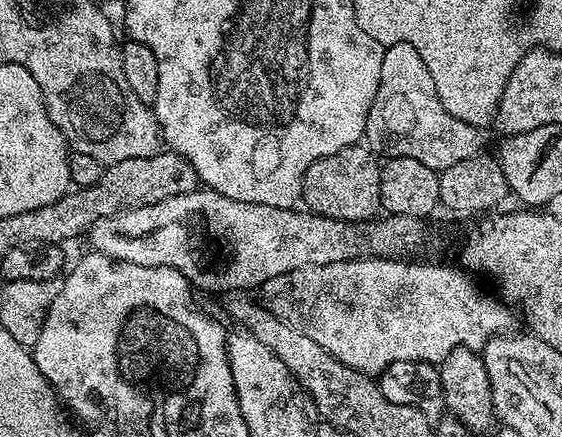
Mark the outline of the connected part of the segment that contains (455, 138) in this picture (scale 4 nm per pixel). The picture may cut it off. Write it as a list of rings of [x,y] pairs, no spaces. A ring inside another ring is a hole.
[[[395,42],[385,48],[383,66],[379,69],[379,90],[375,90],[375,102],[371,102],[363,137],[364,143],[374,154],[381,158],[415,158],[415,162],[423,162],[423,166],[440,170],[455,166],[455,162],[463,162],[463,158],[482,155],[485,135],[482,129],[456,120],[443,110],[443,102],[439,102],[427,66],[423,63],[423,58],[419,58],[419,50],[415,50],[415,46],[407,42]]]

